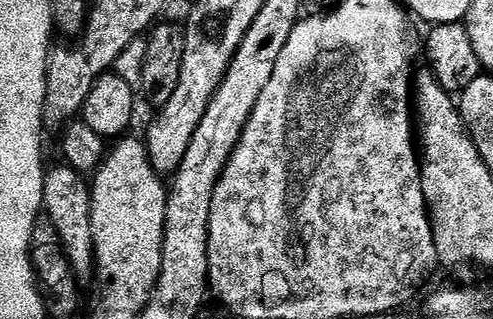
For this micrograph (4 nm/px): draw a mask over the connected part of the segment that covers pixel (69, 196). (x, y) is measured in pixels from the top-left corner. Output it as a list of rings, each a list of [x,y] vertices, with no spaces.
[[[59,163],[59,168],[50,168],[44,182],[44,198],[42,207],[45,219],[56,226],[56,234],[60,234],[60,242],[64,246],[64,254],[68,254],[68,262],[72,266],[79,281],[94,280],[94,239],[92,238],[92,198],[91,185],[87,177],[69,164]]]

